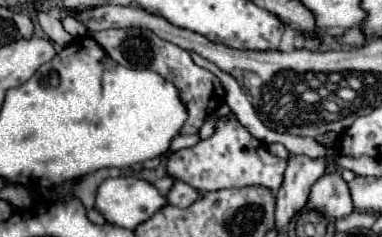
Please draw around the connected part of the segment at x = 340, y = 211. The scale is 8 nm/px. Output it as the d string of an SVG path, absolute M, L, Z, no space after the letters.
M328 172L328 174L320 176L310 186L306 208L316 210L316 212L320 212L332 220L346 218L354 210L354 206L352 206L350 186L342 178L342 174L340 172Z

